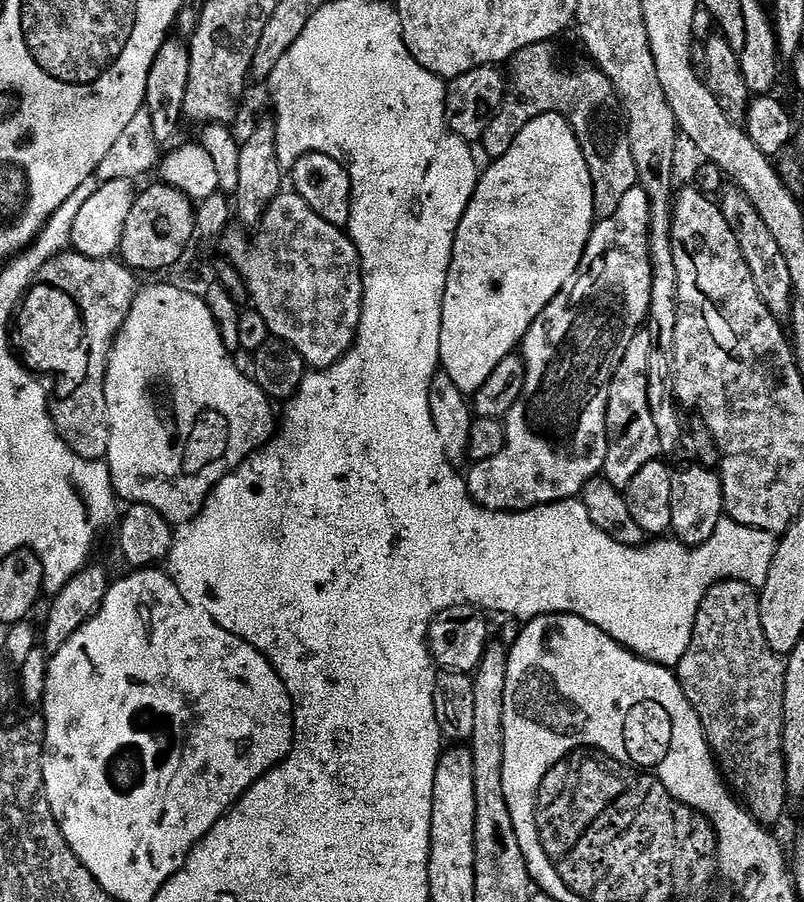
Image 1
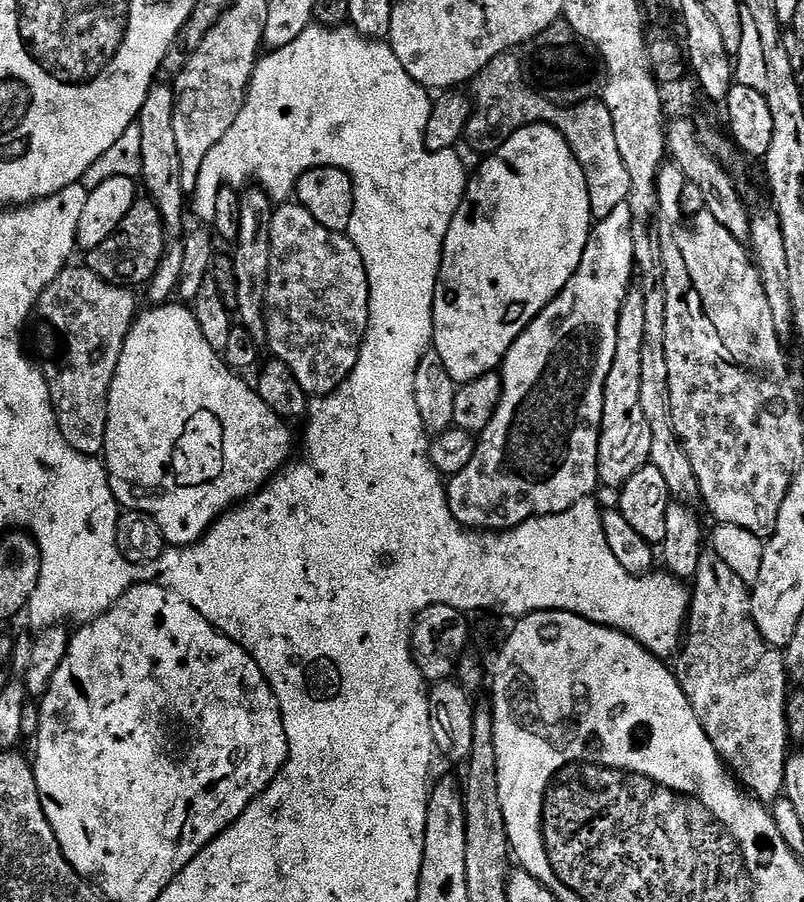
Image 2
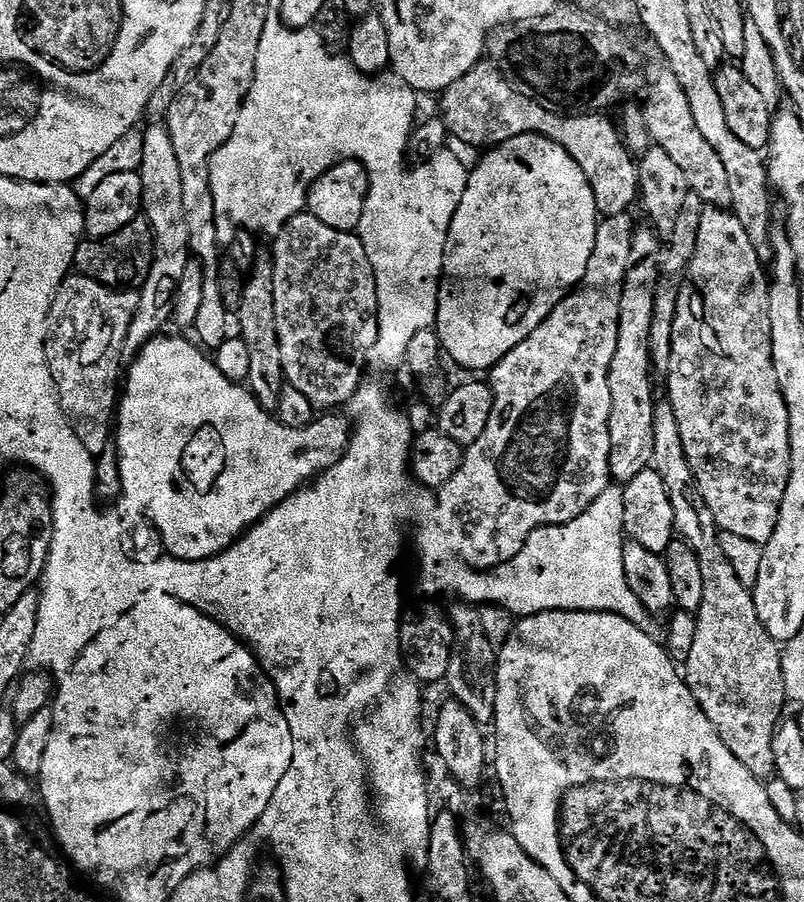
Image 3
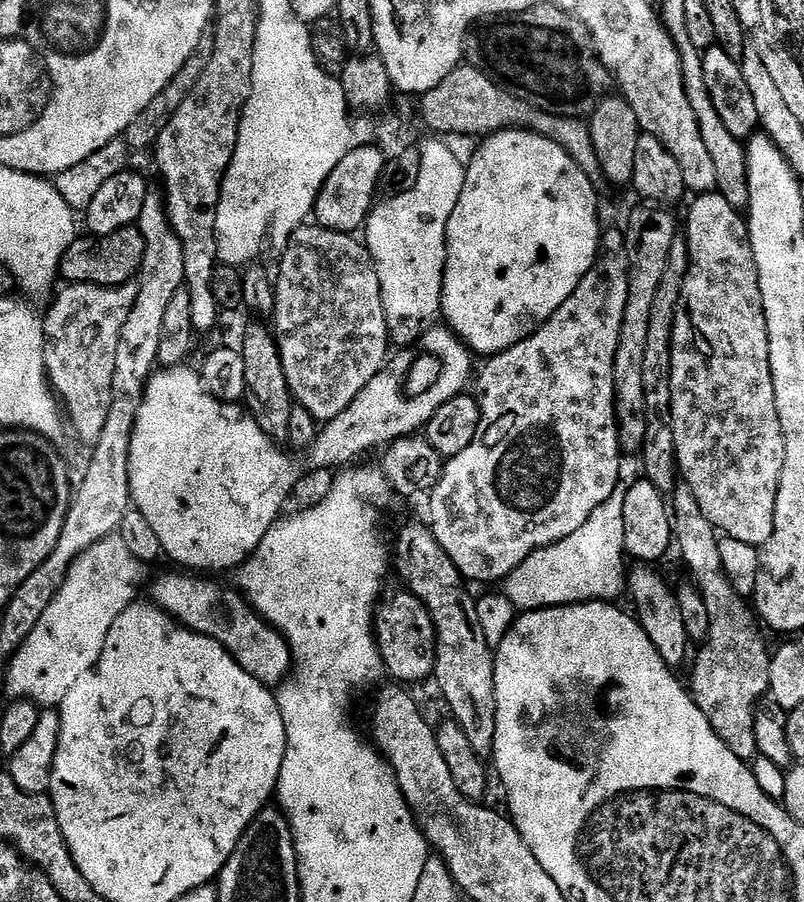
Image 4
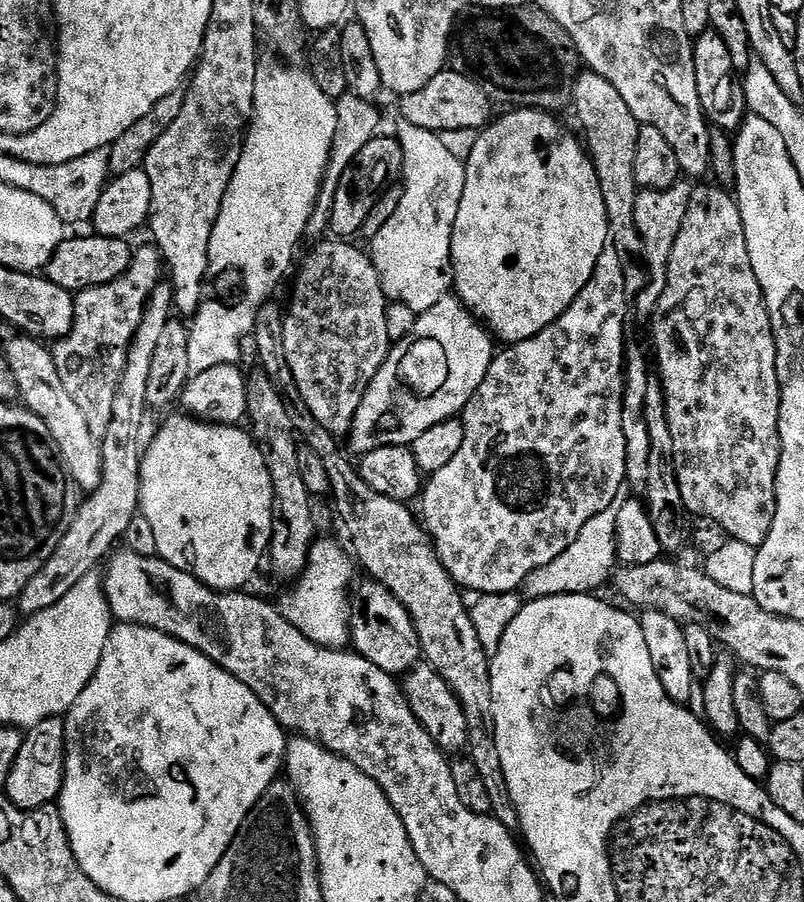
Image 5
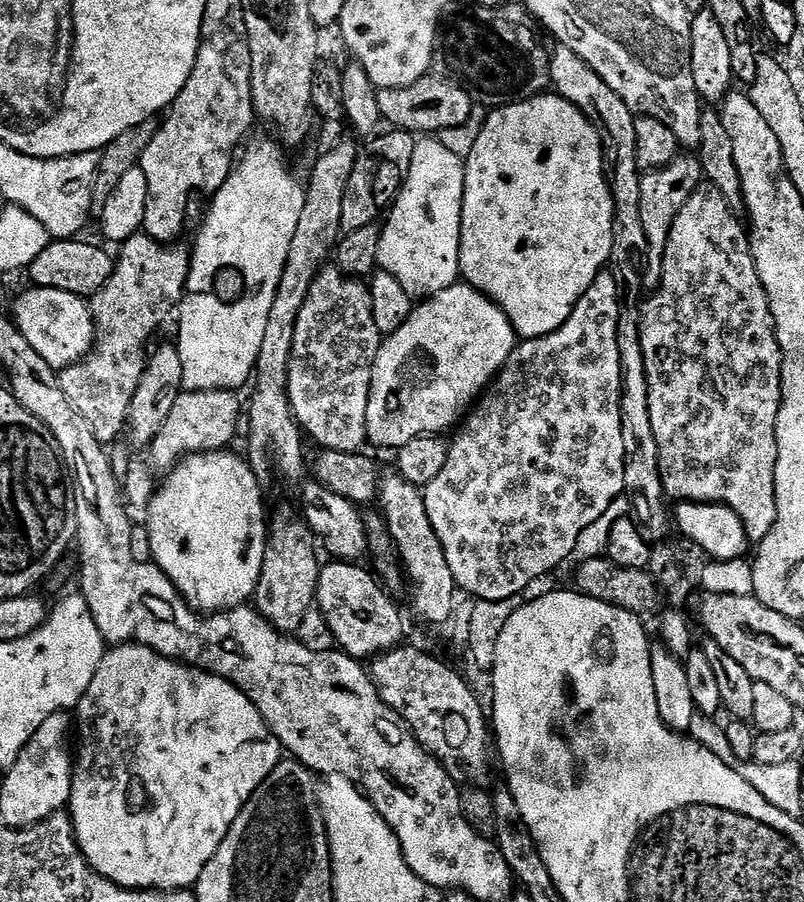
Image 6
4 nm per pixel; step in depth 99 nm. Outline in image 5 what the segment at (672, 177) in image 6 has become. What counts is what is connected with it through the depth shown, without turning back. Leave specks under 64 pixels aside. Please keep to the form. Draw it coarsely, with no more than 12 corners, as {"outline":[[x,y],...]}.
{"outline":[[693,185],[636,193],[646,286],[634,316],[651,321]]}

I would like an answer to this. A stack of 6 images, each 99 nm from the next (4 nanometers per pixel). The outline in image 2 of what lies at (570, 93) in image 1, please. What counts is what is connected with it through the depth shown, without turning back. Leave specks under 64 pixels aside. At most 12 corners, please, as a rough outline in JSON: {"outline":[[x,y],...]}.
{"outline":[[512,52],[476,77],[466,140],[496,152],[553,124],[588,176],[593,221],[631,197],[603,102],[536,100]]}

